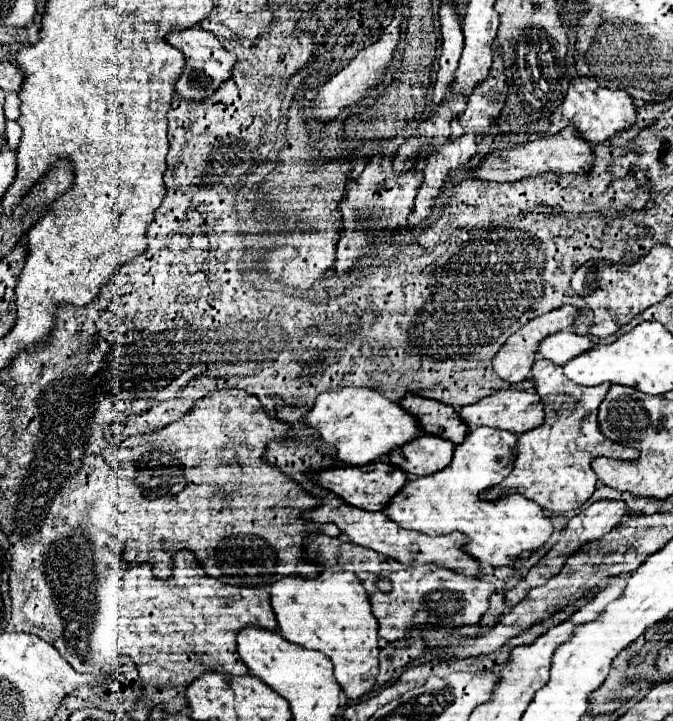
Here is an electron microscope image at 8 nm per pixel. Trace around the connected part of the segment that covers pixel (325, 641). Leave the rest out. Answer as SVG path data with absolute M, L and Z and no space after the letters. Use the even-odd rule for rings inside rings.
M326 567L314 579L300 575L282 577L270 585L270 603L284 639L322 651L332 659L334 675L348 699L358 699L374 687L380 653L378 623L370 609L370 597L352 571Z

